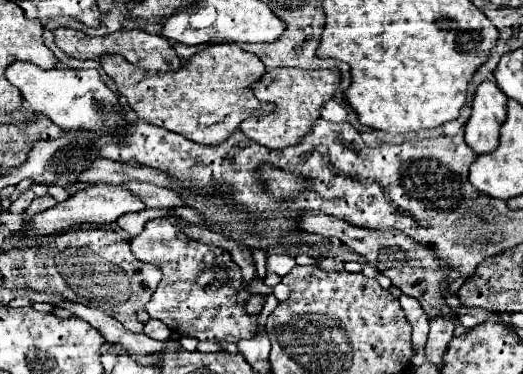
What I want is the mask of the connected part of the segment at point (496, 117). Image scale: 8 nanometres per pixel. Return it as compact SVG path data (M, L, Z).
M487 79L483 81L479 87L477 87L477 93L473 97L473 105L471 105L471 117L465 125L465 143L477 153L489 153L493 151L495 147L499 147L499 129L501 125L505 123L505 117L507 117L507 97L503 91L497 89L495 81L493 79Z

